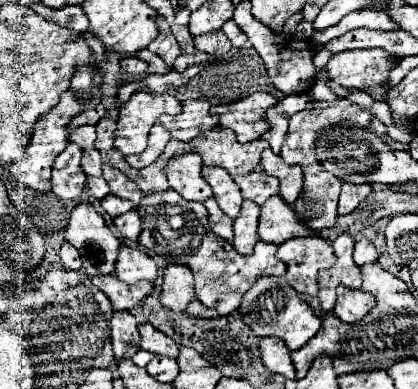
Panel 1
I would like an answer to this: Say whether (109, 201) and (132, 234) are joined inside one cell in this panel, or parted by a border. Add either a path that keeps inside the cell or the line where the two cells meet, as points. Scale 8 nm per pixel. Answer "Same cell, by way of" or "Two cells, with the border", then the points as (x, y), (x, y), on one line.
Two cells, with the border (113, 219), (116, 216), (120, 216), (120, 214), (125, 214), (130, 212), (130, 210), (137, 209)

